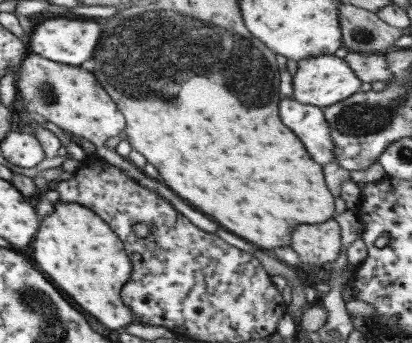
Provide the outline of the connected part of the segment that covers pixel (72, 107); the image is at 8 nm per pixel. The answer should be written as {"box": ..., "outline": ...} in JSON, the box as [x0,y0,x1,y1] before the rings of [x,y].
{"box":[16,52,217,233],"outline":[[[30,52],[21,60],[16,71],[16,91],[20,106],[29,109],[31,112],[38,113],[46,121],[57,125],[59,129],[62,129],[67,134],[70,133],[70,135],[76,135],[81,139],[85,139],[85,141],[90,141],[96,150],[94,153],[107,164],[121,170],[125,176],[137,182],[139,186],[155,192],[197,228],[214,233],[217,228],[214,222],[183,204],[179,197],[166,188],[165,185],[161,186],[154,178],[144,175],[141,169],[126,158],[122,158],[114,150],[107,149],[104,146],[104,141],[107,141],[109,137],[117,136],[124,129],[123,115],[117,111],[117,107],[109,99],[109,95],[105,95],[104,88],[97,85],[97,83],[96,77],[92,73],[83,71],[83,68],[79,66],[58,64]]]}

